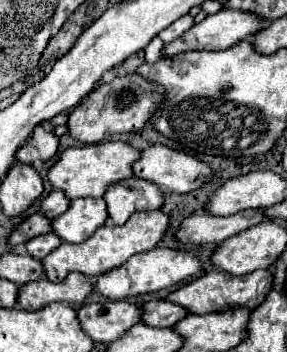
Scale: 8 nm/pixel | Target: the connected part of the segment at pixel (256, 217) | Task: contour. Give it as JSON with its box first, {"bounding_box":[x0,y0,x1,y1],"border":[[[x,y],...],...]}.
{"bounding_box":[177,209,267,243],"border":[[[245,209],[229,217],[217,217],[209,213],[191,215],[183,221],[181,229],[177,231],[177,239],[183,243],[221,243],[253,225],[259,225],[267,219],[261,209]]]}

